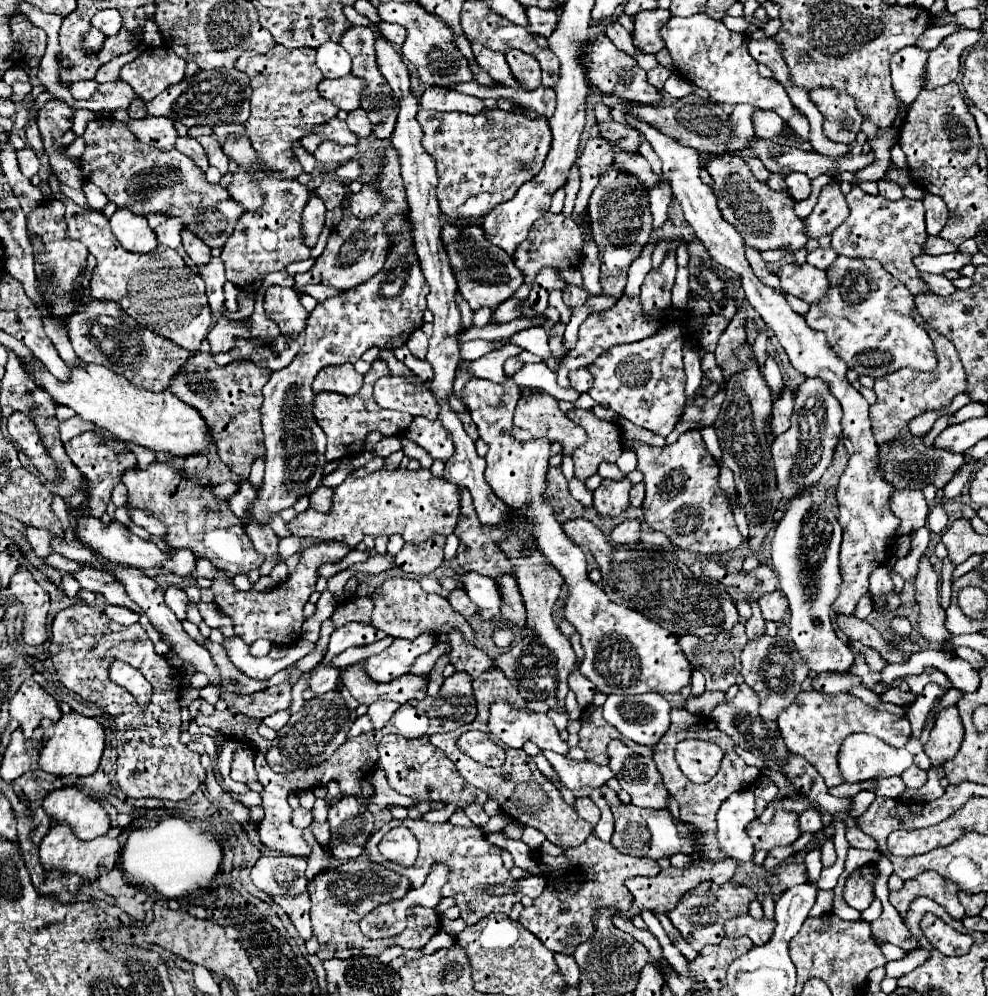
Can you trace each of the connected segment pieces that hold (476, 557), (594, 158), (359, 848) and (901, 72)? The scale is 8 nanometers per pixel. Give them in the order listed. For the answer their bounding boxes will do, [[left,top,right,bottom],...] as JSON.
[[455,490,513,578],[573,136,613,218],[329,798,373,860],[891,46,929,116]]

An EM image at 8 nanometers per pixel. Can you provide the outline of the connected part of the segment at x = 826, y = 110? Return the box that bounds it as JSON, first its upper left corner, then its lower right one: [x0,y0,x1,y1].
[809,88,863,144]

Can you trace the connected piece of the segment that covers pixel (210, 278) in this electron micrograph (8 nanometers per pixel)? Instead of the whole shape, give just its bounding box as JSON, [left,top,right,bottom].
[199,258,225,312]

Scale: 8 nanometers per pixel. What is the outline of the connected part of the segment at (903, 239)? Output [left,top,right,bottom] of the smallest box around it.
[831,186,927,294]

